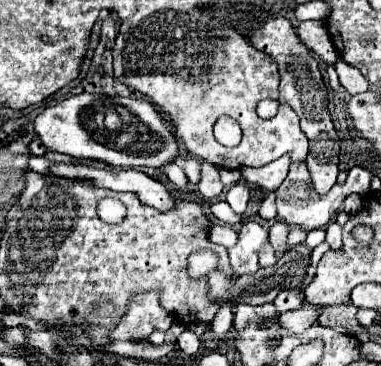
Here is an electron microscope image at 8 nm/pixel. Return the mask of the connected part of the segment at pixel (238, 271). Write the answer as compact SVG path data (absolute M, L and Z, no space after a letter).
M248 221L240 227L238 243L228 249L230 265L236 277L256 273L260 269L258 259L264 245L268 245L268 231L262 225L258 225L256 221Z

